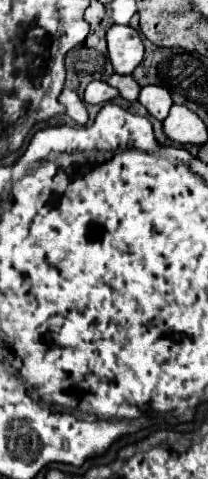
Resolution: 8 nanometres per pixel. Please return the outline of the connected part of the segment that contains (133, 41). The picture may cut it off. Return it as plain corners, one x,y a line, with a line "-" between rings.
112,25
106,31
108,41
108,57
112,67
120,75
130,75
144,55
144,43
140,33
128,25

